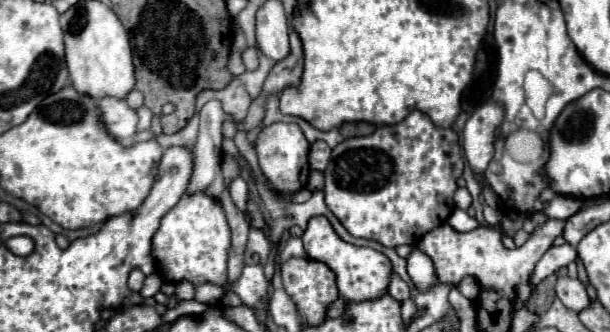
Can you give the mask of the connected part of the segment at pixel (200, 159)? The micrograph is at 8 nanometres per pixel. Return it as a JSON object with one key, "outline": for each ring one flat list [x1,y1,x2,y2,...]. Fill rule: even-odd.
{"outline":[[217,100,207,102,201,112,199,138,193,150,193,176,189,180,187,194,205,192,207,196,219,196,223,192,223,176,221,176,221,124,225,120,225,112]]}

